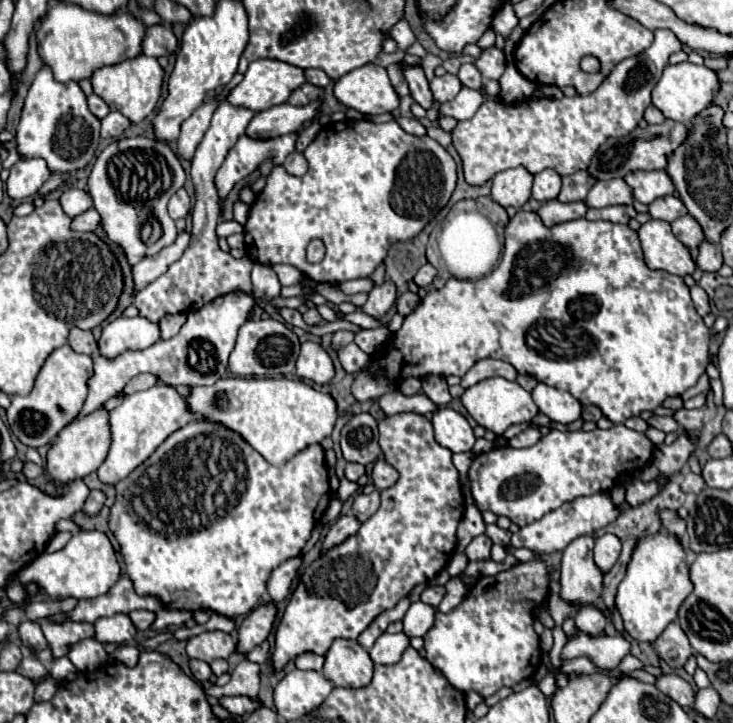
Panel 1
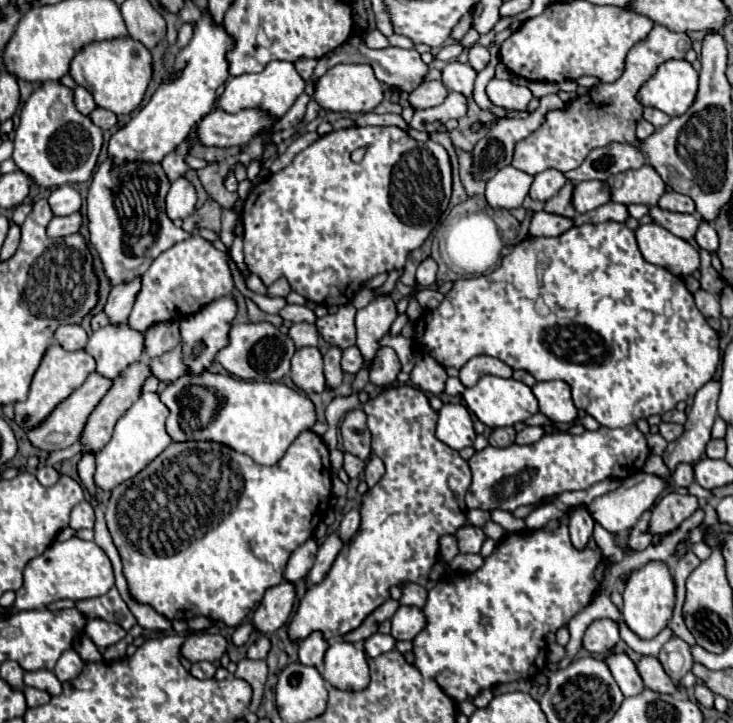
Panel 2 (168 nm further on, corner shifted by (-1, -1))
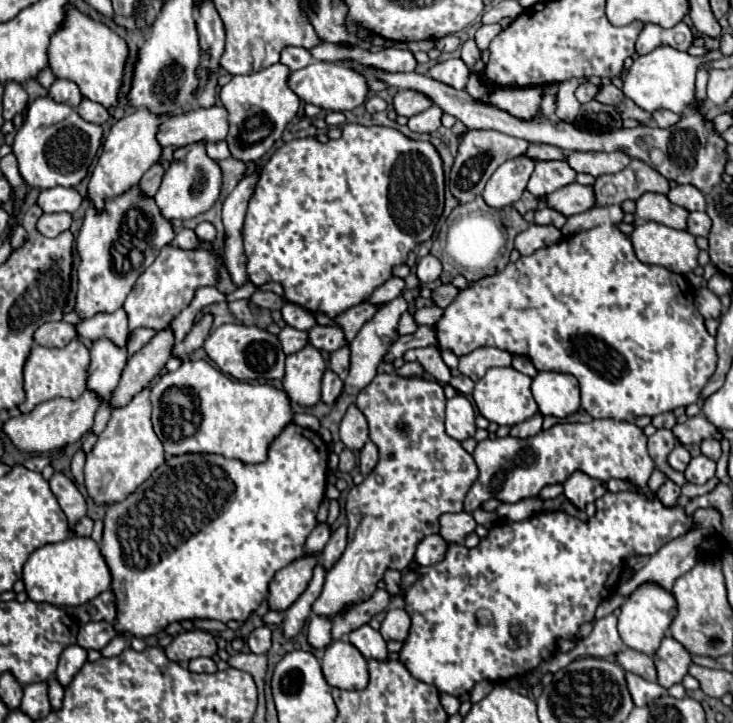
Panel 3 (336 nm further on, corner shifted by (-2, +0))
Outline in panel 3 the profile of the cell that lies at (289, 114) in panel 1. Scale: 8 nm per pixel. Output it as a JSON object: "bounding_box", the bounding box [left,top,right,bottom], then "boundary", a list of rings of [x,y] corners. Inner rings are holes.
{"bounding_box":[157,107,227,147],"boundary":[[[225,107],[193,109],[183,115],[173,115],[159,125],[157,141],[163,147],[183,147],[195,141],[221,141],[227,135],[227,111]]]}

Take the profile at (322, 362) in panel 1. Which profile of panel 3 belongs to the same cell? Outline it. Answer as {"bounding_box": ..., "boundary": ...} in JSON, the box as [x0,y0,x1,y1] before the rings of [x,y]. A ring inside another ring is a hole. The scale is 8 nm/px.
{"bounding_box":[283,345,327,407],"boundary":[[[311,345],[287,355],[283,391],[293,403],[299,403],[301,407],[313,407],[321,399],[321,377],[325,369],[327,363]]]}

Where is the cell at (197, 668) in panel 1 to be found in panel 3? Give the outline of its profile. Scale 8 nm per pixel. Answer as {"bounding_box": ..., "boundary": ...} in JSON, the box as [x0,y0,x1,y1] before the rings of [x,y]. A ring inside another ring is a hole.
{"bounding_box":[189,657,217,673],"boundary":[[[197,657],[189,663],[189,671],[193,671],[193,673],[215,673],[217,665],[209,657]]]}

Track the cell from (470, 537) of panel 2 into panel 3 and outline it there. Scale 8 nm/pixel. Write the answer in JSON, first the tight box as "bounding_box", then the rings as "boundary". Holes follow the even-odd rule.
{"bounding_box":[439,511,477,543],"boundary":[[[459,511],[459,513],[445,513],[441,515],[439,519],[439,535],[447,541],[447,543],[463,543],[463,539],[475,531],[477,523],[475,519],[465,513],[465,511]]]}

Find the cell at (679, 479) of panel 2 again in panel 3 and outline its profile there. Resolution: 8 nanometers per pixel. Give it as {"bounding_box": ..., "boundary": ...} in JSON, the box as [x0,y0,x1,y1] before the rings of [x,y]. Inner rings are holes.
{"bounding_box":[669,443,691,471],"boundary":[[[677,443],[677,445],[673,447],[673,451],[669,453],[669,465],[671,465],[673,469],[677,469],[677,471],[685,471],[689,459],[691,459],[691,455],[689,455],[689,451],[687,451],[681,443]]]}

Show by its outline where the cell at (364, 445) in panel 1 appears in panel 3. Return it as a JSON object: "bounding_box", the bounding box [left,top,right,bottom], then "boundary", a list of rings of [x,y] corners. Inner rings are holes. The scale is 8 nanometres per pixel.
{"bounding_box":[341,405,367,451],"boundary":[[[349,405],[343,421],[341,421],[341,441],[351,451],[359,451],[367,443],[367,421],[365,415],[355,407]]]}

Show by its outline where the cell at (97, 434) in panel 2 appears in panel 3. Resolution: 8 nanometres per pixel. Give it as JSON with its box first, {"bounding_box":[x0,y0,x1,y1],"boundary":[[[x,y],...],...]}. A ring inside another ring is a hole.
{"bounding_box":[113,327,175,407],"boundary":[[[165,327],[153,335],[153,339],[137,351],[125,365],[121,381],[113,391],[113,407],[127,405],[135,393],[149,385],[149,381],[161,373],[167,359],[171,357],[171,349],[175,345],[175,335],[171,327]]]}

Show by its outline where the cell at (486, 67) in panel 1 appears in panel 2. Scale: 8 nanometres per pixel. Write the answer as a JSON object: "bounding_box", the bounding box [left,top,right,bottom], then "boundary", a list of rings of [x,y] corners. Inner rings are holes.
{"bounding_box":[468,44,490,72],"boundary":[[[474,44],[474,46],[470,48],[470,52],[468,52],[468,62],[470,62],[470,66],[472,66],[476,72],[484,70],[484,68],[488,66],[488,62],[490,62],[490,50],[484,48],[484,46],[480,46],[480,44]]]}

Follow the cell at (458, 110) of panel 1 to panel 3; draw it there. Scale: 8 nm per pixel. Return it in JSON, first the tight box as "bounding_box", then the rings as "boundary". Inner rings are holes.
{"bounding_box":[407,105,443,133],"boundary":[[[431,105],[429,109],[413,115],[413,117],[409,119],[407,127],[409,127],[411,131],[419,131],[419,133],[433,133],[433,131],[437,131],[439,125],[441,125],[441,115],[443,115],[443,111],[441,111],[437,105]]]}

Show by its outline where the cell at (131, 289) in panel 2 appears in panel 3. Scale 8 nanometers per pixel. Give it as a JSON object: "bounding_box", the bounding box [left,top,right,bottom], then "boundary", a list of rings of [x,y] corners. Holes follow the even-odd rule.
{"bounding_box":[77,309,129,347],"boundary":[[[117,309],[115,313],[109,315],[95,315],[91,319],[85,319],[77,325],[77,333],[81,337],[87,337],[91,341],[97,339],[109,339],[113,341],[117,347],[125,347],[127,337],[129,337],[129,329],[127,329],[127,315],[123,309]]]}

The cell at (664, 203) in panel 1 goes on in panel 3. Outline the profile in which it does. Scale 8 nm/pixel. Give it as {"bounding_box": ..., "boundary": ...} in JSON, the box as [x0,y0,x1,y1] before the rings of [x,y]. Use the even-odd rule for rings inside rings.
{"bounding_box":[667,185,705,211],"boundary":[[[677,185],[667,193],[669,201],[685,207],[687,211],[705,211],[705,195],[693,185]]]}

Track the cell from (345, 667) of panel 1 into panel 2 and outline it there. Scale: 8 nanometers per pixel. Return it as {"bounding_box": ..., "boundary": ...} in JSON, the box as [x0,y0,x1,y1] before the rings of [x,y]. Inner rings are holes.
{"bounding_box":[322,640,370,690],"boundary":[[[334,640],[324,656],[322,678],[338,690],[364,690],[370,682],[364,650],[346,640]]]}

